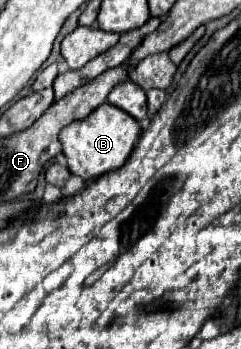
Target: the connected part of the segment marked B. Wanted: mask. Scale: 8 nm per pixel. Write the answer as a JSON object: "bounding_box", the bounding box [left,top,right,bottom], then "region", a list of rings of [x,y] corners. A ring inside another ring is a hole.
{"bounding_box":[60,102,142,182],"region":[[[104,102],[86,120],[72,122],[70,126],[66,126],[60,132],[60,142],[64,146],[68,170],[86,182],[94,180],[106,172],[118,170],[120,166],[124,166],[130,152],[134,150],[140,132],[142,132],[142,128],[132,116],[128,116],[120,108]]]}

